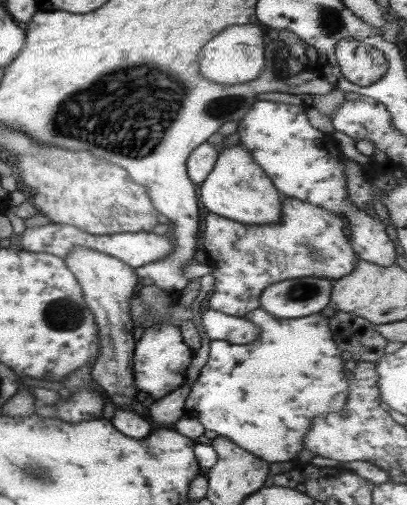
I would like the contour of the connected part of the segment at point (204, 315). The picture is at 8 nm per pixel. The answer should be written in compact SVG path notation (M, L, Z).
M204 306L200 313L200 323L211 341L228 341L230 344L246 345L256 343L261 329L243 317L226 315Z

